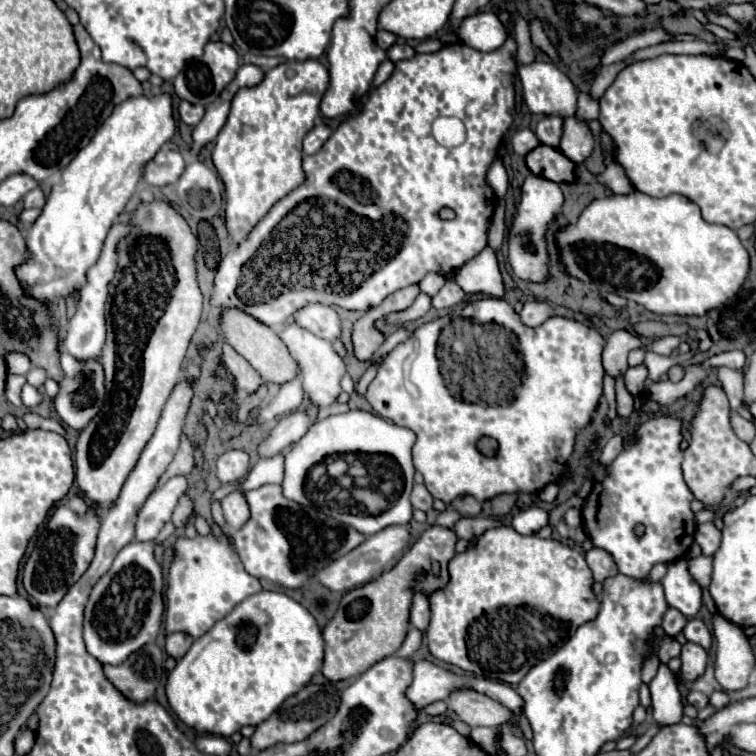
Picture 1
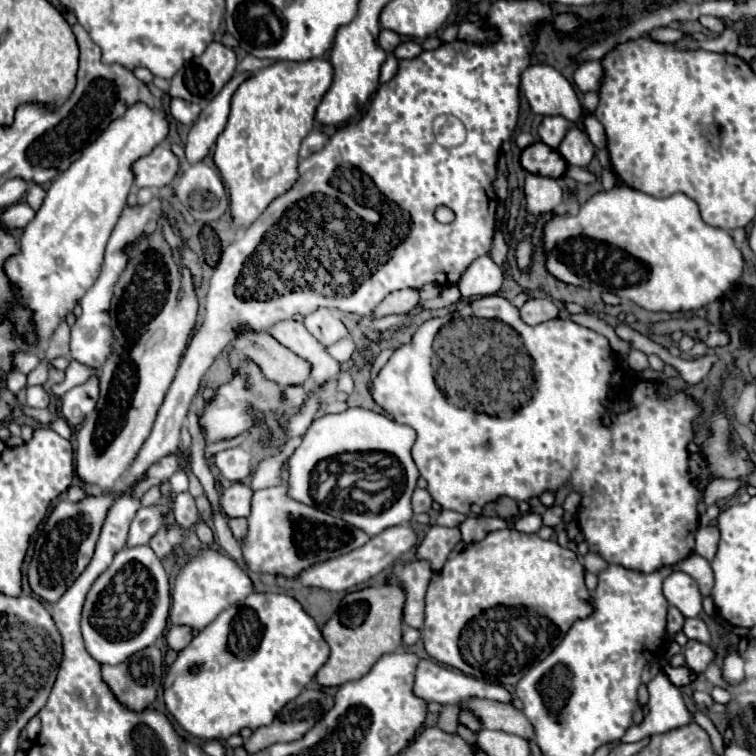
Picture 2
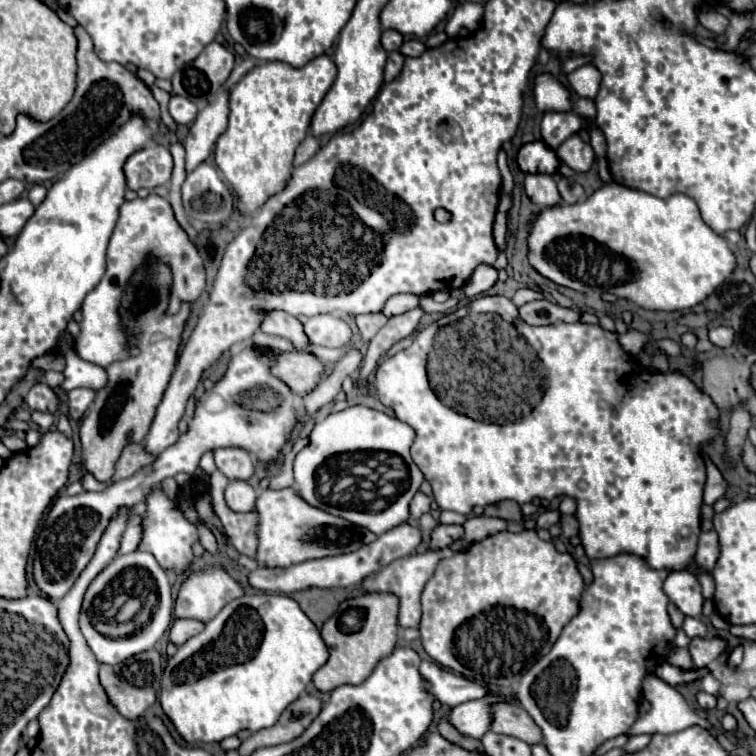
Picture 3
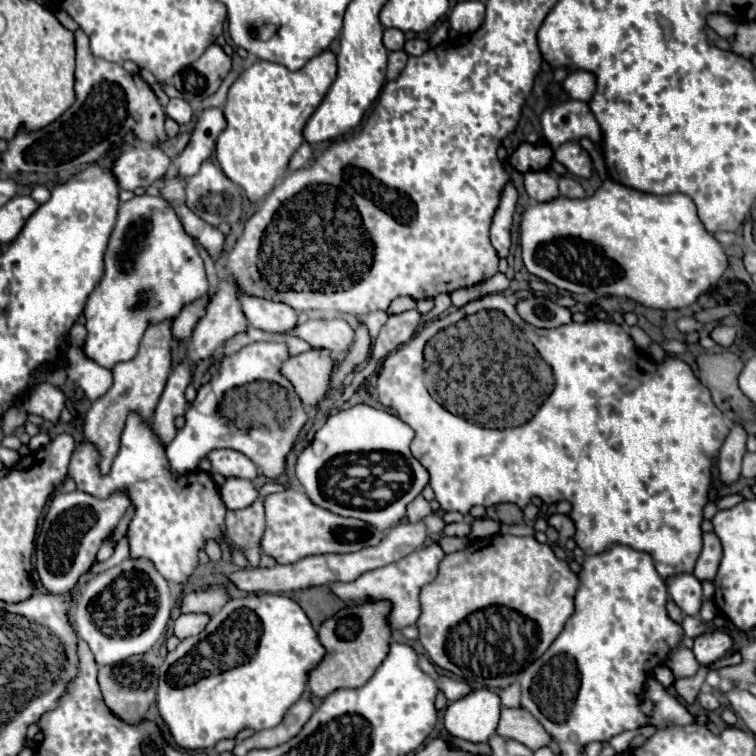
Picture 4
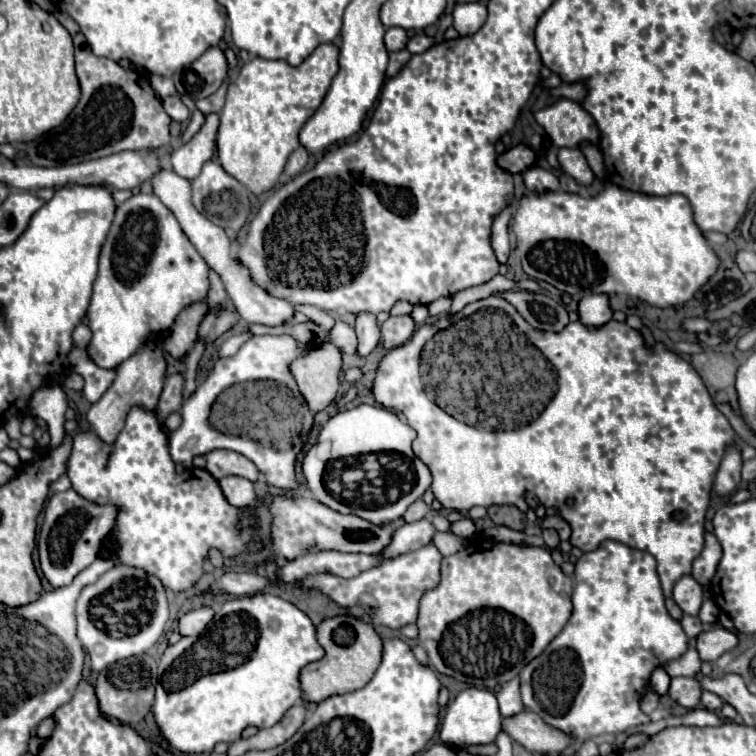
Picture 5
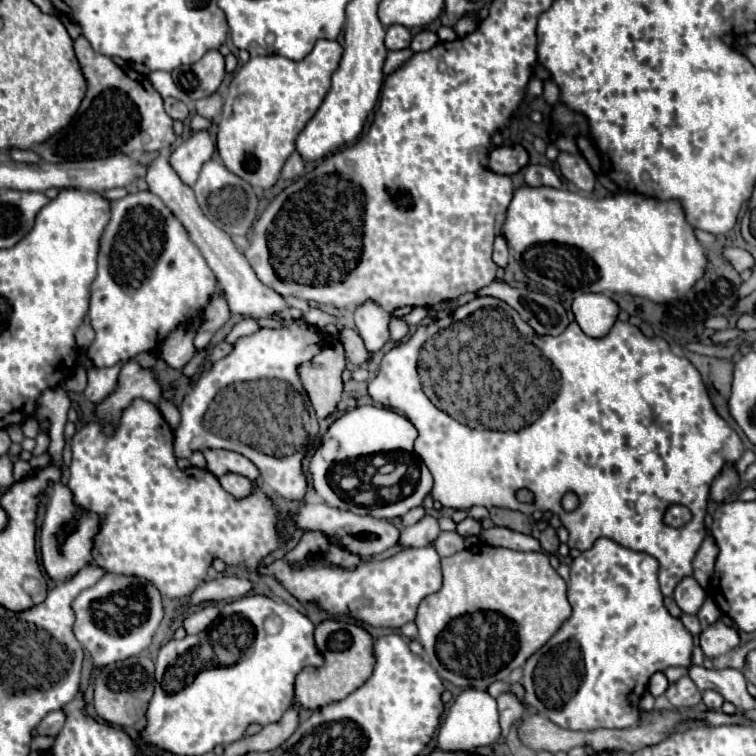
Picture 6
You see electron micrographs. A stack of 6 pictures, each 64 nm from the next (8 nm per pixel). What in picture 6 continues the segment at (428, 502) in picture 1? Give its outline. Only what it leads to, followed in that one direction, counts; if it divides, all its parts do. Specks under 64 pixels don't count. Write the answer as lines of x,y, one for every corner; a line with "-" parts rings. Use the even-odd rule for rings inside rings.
418,506
418,508
412,508
410,512
406,512
404,516
402,516
402,526
412,526
412,524
416,524
418,520
422,520
424,518
424,506

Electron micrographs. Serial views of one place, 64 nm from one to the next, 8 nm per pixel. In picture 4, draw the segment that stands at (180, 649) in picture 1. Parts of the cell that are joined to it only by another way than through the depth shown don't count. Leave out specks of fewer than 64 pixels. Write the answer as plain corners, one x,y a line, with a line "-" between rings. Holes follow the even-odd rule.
180,614
178,620
174,622
174,636
178,640
184,640
188,636
196,636
206,628
208,620
210,618
206,614

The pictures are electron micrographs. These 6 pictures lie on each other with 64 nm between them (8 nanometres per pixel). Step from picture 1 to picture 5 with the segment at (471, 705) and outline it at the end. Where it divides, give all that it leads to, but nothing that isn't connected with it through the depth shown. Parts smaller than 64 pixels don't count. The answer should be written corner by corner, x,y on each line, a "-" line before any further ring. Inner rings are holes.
522,710
520,714
504,718
502,730
530,752
556,754
568,746
566,734
552,730
552,726
544,724
544,720
530,710

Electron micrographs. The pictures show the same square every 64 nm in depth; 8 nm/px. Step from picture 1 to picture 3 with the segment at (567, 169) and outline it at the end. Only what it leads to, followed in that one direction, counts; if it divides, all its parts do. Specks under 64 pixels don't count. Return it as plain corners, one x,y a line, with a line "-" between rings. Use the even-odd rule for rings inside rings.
530,142
520,148
518,166
522,172
554,174
560,166
560,160
554,150
548,150
548,146
544,146
544,142

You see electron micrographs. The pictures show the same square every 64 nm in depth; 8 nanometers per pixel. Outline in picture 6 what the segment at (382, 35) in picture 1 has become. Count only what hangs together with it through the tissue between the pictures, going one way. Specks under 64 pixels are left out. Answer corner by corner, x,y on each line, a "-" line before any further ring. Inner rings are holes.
388,26
386,30
386,48
402,50
410,46
410,32
404,26

